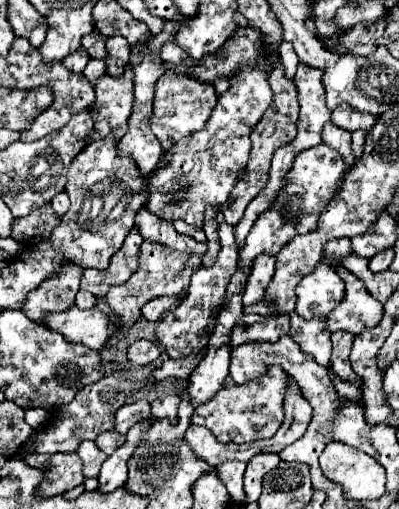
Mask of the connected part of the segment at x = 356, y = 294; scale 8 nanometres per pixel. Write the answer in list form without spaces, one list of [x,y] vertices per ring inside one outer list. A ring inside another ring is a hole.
[[[337,266],[335,272],[345,282],[345,300],[341,300],[341,304],[327,316],[329,332],[371,332],[377,320],[381,320],[383,304],[379,300],[373,300],[363,280],[359,280],[355,274],[349,274],[347,268]]]

